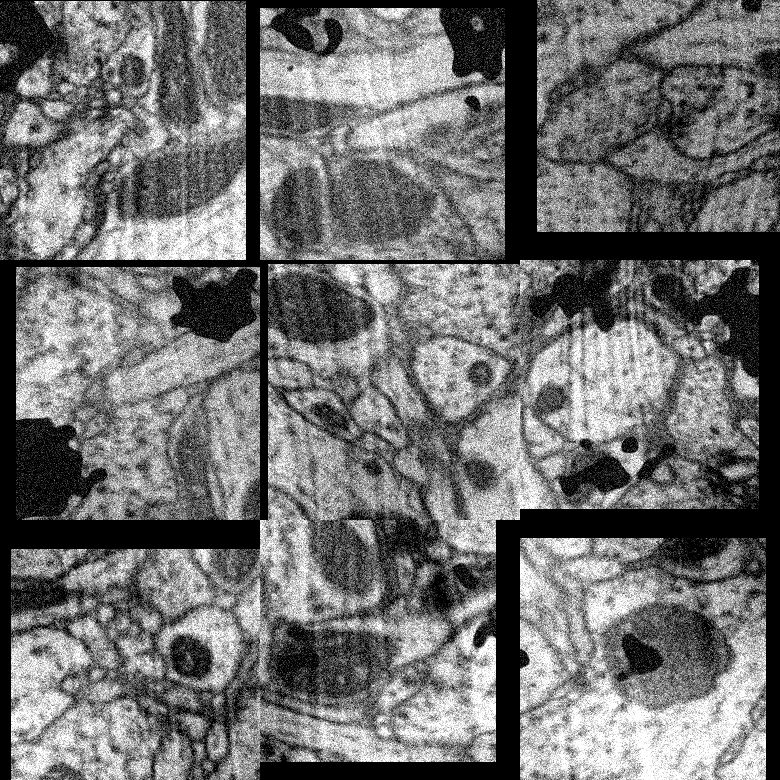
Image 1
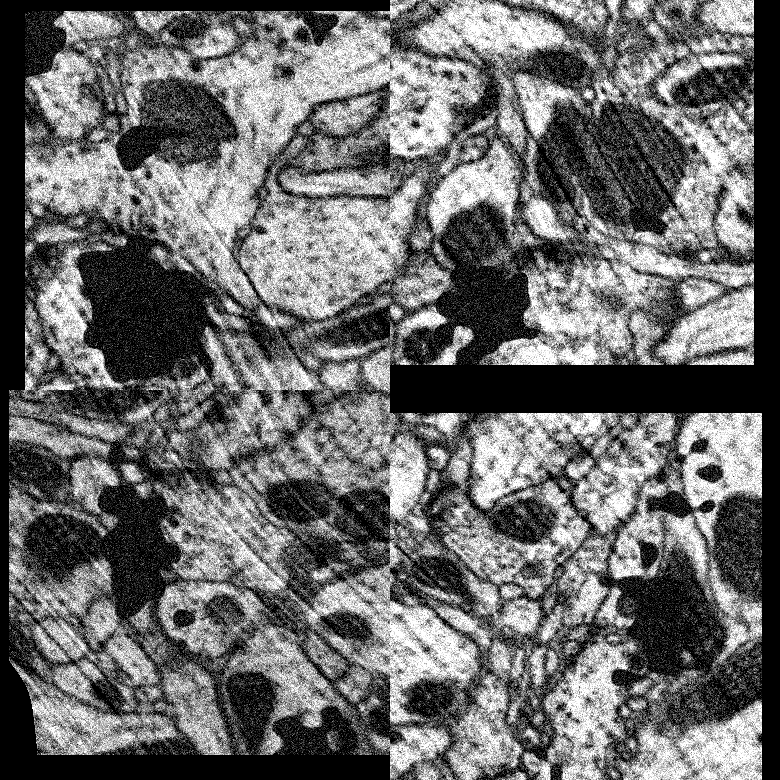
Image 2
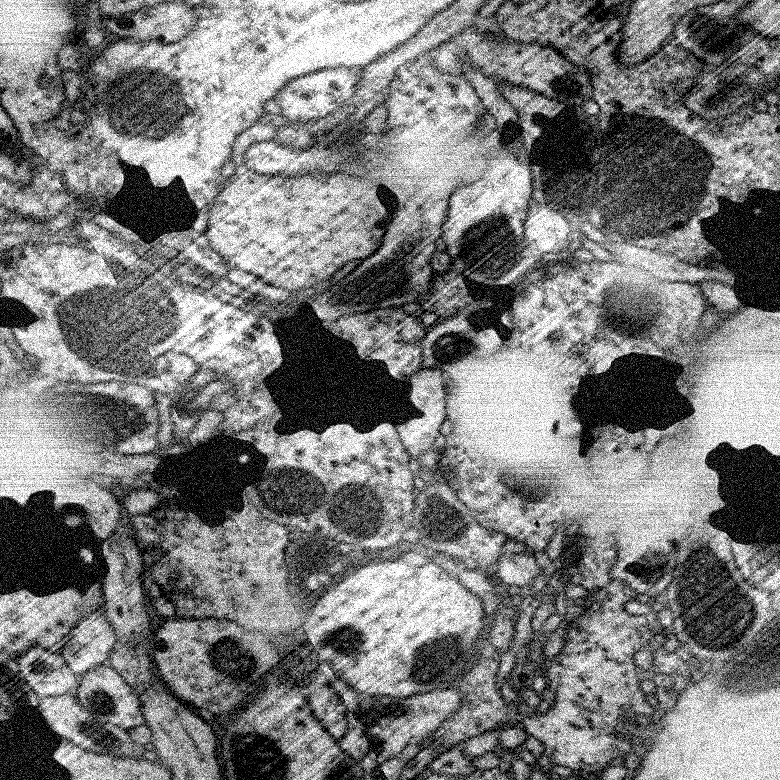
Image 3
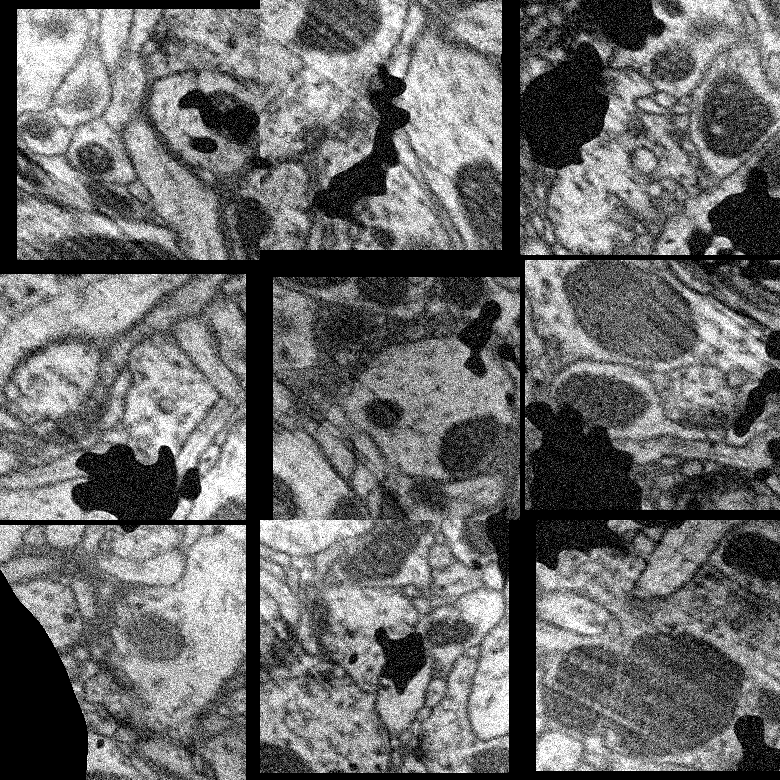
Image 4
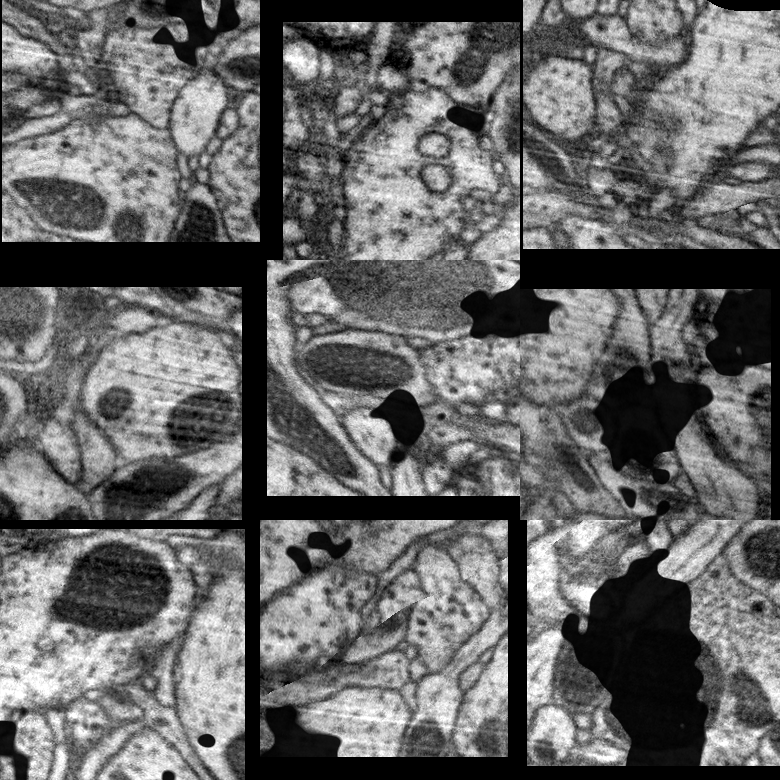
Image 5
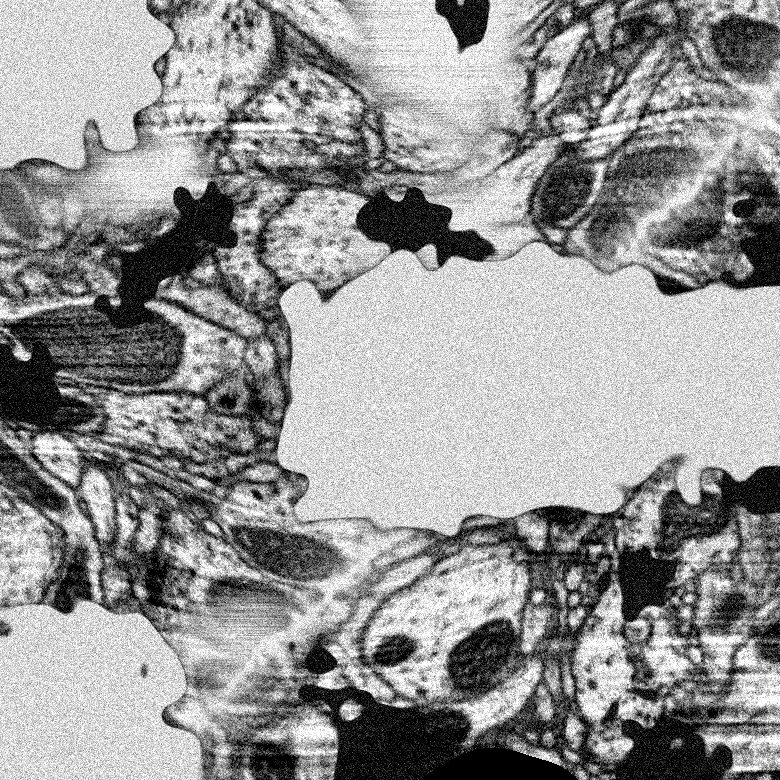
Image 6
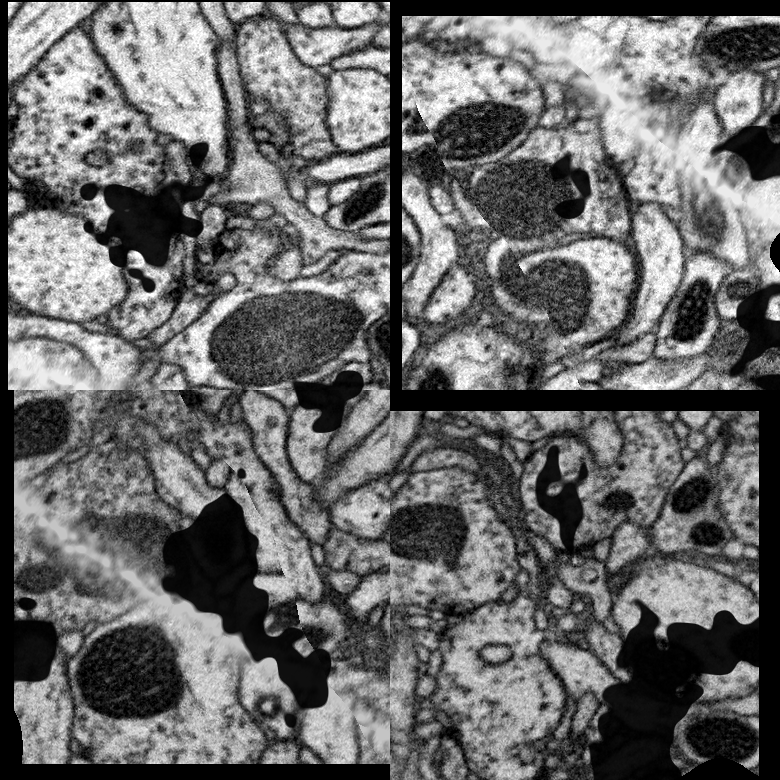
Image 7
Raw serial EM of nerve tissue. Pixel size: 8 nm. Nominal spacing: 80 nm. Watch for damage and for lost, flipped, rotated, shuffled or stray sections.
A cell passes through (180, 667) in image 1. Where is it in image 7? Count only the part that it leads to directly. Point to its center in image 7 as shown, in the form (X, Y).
(265, 691)

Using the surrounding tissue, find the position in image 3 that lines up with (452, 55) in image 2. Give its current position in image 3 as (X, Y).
(453, 80)

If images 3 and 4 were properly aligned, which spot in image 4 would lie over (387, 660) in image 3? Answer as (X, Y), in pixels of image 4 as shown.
(414, 440)

